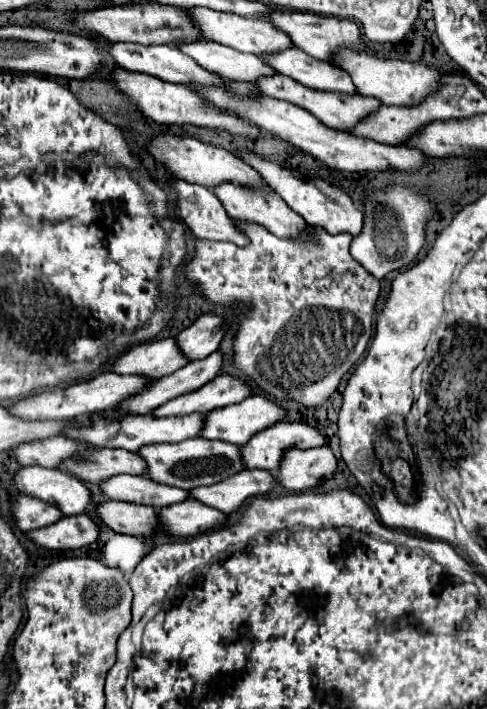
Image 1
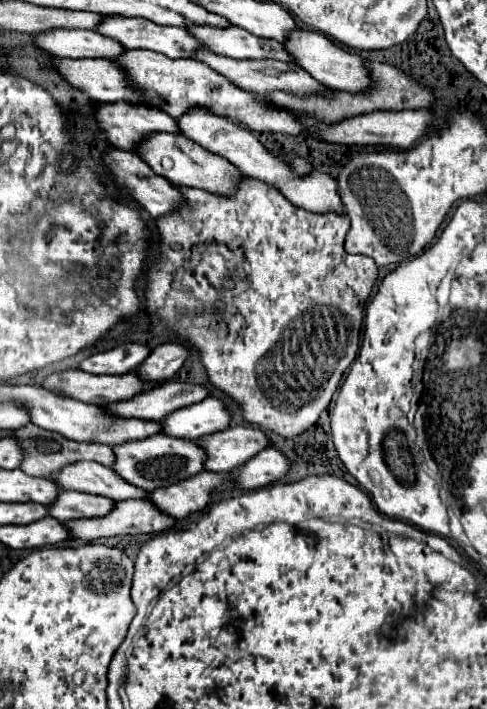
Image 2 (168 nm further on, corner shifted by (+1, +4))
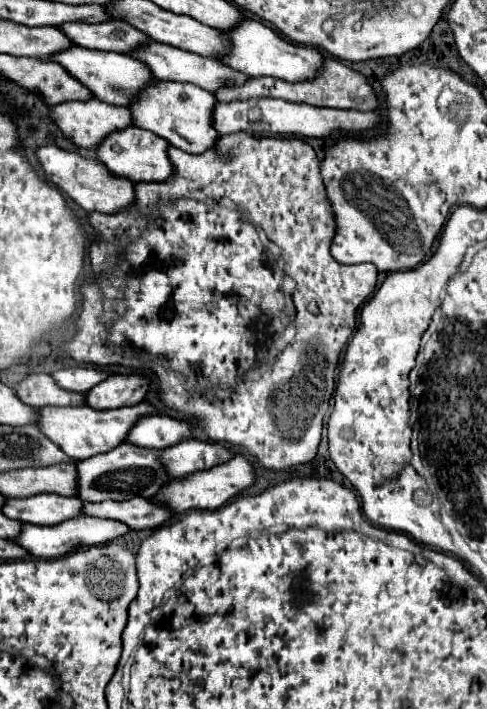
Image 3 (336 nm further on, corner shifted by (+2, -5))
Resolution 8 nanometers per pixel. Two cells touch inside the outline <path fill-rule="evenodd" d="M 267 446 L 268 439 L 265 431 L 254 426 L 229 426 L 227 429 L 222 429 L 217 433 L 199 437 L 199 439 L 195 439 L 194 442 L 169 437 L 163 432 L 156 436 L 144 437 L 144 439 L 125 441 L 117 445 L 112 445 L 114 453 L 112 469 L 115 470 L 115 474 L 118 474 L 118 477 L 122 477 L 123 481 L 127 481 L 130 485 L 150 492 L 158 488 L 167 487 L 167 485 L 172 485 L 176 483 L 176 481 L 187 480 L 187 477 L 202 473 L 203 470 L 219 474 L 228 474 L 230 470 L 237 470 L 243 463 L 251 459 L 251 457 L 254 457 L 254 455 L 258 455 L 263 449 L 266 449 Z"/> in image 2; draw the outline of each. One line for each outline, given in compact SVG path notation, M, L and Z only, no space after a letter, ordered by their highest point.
M239 425L199 437L194 443L205 450L205 471L228 474L266 449L268 439L258 427Z
M163 432L144 439L131 440L112 445L114 464L112 469L123 481L148 492L167 487L176 481L202 473L205 468L206 454L202 446L186 439L169 437Z

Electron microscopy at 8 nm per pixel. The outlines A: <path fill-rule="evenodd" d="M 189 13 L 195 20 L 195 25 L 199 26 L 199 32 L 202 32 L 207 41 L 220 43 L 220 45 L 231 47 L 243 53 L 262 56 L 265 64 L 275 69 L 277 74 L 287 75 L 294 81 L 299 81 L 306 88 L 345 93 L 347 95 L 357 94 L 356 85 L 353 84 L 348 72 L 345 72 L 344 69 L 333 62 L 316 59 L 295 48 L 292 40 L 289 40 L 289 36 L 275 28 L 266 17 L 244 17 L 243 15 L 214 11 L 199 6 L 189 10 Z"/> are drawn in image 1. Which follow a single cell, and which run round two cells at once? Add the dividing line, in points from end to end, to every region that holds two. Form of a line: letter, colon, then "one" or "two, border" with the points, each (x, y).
A: two, border (294, 48), (274, 50), (271, 53), (261, 55)

